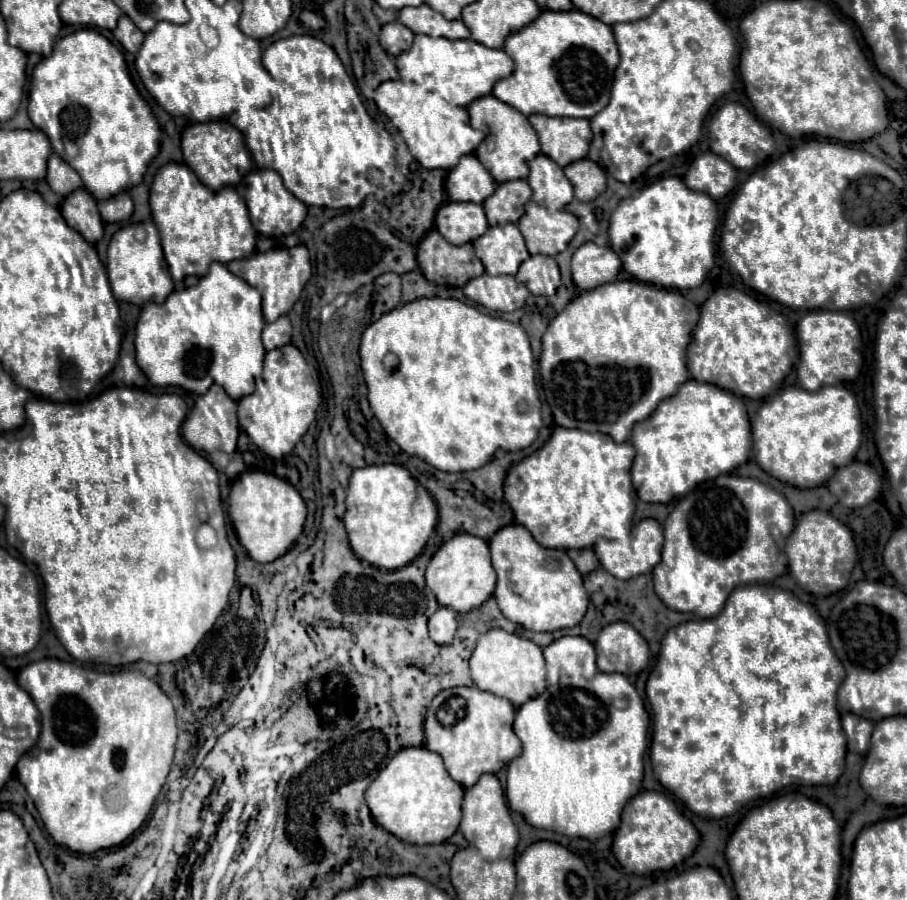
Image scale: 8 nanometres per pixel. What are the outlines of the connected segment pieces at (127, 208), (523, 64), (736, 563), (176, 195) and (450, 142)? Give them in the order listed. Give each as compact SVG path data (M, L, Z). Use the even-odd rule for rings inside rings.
M117 193L117 197L109 197L109 201L99 201L97 207L105 223L125 221L133 213L133 201L127 193Z
M545 9L535 21L505 39L505 53L513 57L515 71L497 81L493 95L523 115L543 113L549 117L591 119L609 103L613 71L619 51L609 25L581 13Z
M721 475L705 483L679 501L665 521L663 561L653 569L655 593L671 609L715 617L737 585L769 583L787 571L785 539L793 523L787 499L759 479Z
M167 163L157 171L149 201L173 281L181 281L187 275L203 277L213 261L229 263L255 253L257 231L249 221L243 197L233 187L213 191L201 185L185 163Z
M389 79L377 87L377 107L391 119L401 131L409 151L425 169L453 169L461 155L473 153L483 141L483 133L469 125L469 113L465 107L449 105L435 93L417 93L415 87L403 79Z

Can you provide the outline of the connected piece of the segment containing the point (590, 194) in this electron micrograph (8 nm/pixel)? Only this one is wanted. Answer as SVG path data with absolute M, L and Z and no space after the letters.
M591 159L573 161L573 165L567 165L563 171L571 181L575 189L575 197L579 201L591 201L605 191L607 185L605 171Z

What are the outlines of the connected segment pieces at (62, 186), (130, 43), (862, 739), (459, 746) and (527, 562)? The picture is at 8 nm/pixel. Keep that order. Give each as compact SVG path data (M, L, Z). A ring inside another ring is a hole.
M51 153L51 157L49 157L47 183L55 193L59 193L63 197L69 195L71 191L83 187L83 181L81 181L79 173L67 161L63 161L57 153Z
M121 15L119 23L117 23L117 29L113 31L115 39L129 51L129 53L137 53L137 49L141 47L141 41L143 41L143 33L141 29L137 29L137 25L133 25L133 21L129 21L129 17Z
M851 713L843 715L841 719L847 733L847 749L853 753L863 753L867 749L867 735L869 735L871 723L861 721L861 717L855 717Z
M455 687L451 691L445 691L443 699L451 697L451 695L461 695L465 699L465 717L457 719L453 725L447 727L447 725L439 723L435 717L437 707L441 705L439 699L433 701L433 705L427 709L425 729L429 729L429 727L431 727L431 731L435 729L435 733L445 743L425 743L425 747L429 747L431 751L435 751L443 757L447 773L457 783L461 783L463 787L471 787L477 783L477 779L483 773L497 773L501 767L505 767L511 759L515 759L521 753L521 741L513 733L515 707L511 705L511 701L497 697L493 693L487 693L487 691L479 691L477 687Z
M519 523L505 525L489 539L493 569L497 571L495 599L499 609L513 623L531 631L557 631L575 627L589 605L583 577L563 549L545 549L533 541L533 535Z

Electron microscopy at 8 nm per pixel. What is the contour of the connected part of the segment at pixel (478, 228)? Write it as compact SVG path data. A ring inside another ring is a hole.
M447 201L441 205L441 209L437 209L435 227L449 243L463 245L481 237L487 231L489 223L483 205Z

